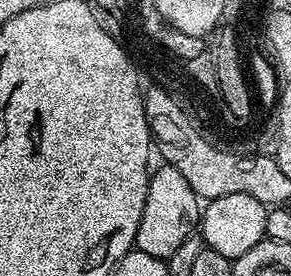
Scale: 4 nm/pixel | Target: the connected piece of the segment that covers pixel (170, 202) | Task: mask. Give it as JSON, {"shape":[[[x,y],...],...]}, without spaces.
{"shape":[[[169,166],[155,171],[150,178],[148,198],[144,202],[144,214],[140,214],[140,226],[134,239],[137,251],[152,254],[152,258],[169,260],[184,243],[184,238],[195,235],[200,224],[200,197],[188,186],[184,174]]]}

